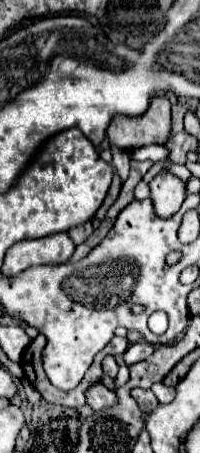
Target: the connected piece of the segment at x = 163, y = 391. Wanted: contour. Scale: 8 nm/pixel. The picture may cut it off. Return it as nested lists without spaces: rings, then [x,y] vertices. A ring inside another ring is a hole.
[[[162,382],[156,384],[156,386],[152,386],[150,390],[156,394],[156,398],[158,398],[160,404],[168,404],[168,402],[172,402],[172,398],[174,398],[174,394],[176,394],[174,388],[170,388],[170,386],[162,384]]]

